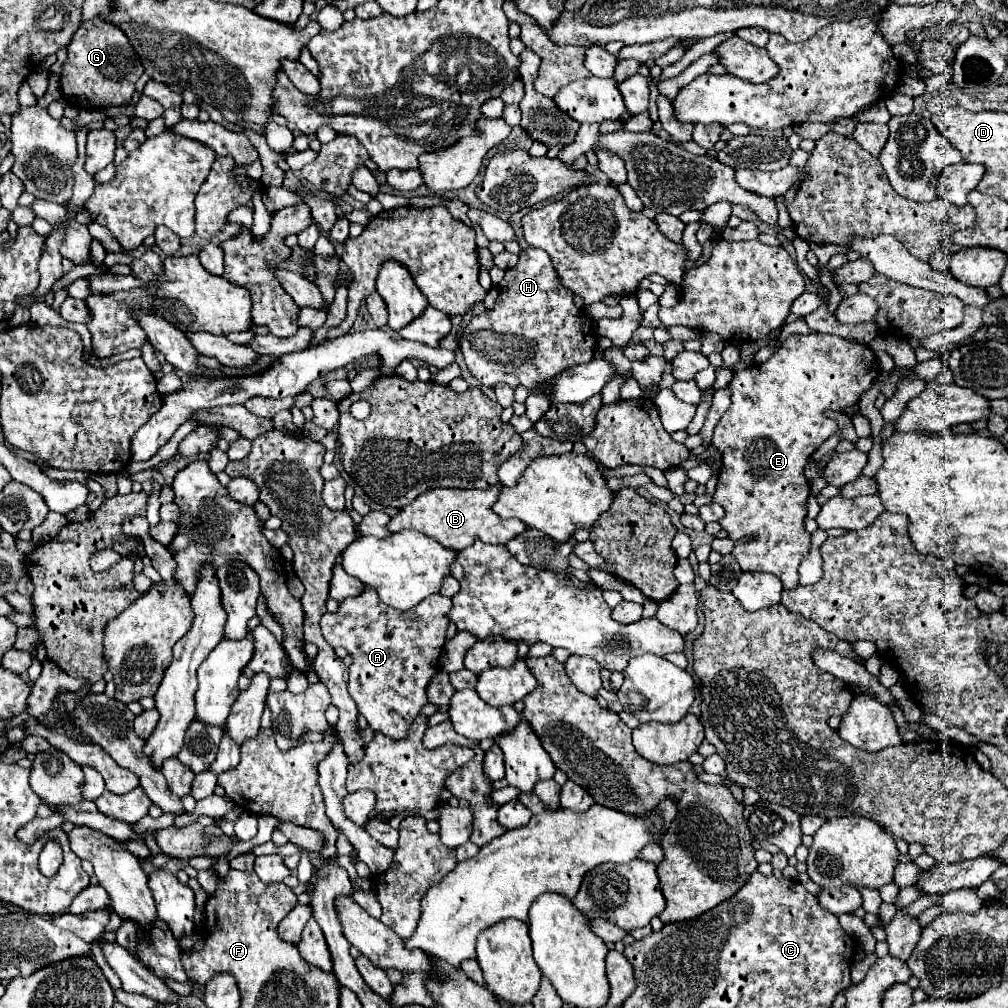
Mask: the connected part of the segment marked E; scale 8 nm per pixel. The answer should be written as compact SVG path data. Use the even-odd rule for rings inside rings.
M820 332L792 334L770 360L734 374L728 386L732 392L732 406L718 420L712 436L712 444L722 452L722 472L718 474L714 502L726 510L720 524L728 530L728 536L736 540L732 554L742 570L774 574L782 580L786 590L798 584L798 566L808 556L812 542L810 534L804 532L806 500L810 496L804 466L812 452L838 430L836 420L826 418L824 410L832 408L844 414L850 406L860 402L862 394L870 390L878 376L880 366L876 364L872 348L856 340Z

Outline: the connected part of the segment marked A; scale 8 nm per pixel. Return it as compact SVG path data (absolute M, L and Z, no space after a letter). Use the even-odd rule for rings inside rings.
M364 588L358 598L346 598L336 612L322 616L320 626L326 642L332 648L346 648L352 656L348 692L374 732L382 732L392 740L406 740L414 716L428 704L426 686L440 670L450 608L450 598L432 594L410 612L398 612L382 604L374 588Z

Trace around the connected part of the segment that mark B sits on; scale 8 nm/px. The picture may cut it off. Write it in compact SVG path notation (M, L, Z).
M496 484L488 490L450 490L450 488L436 488L420 494L412 504L402 508L390 522L390 532L400 532L404 528L422 532L434 540L438 540L442 546L452 550L462 550L474 544L474 540L482 540L486 544L506 544L518 532L526 530L526 524L522 520L502 520L498 514L494 514L492 506L494 500L498 500L498 492L502 490L502 484Z

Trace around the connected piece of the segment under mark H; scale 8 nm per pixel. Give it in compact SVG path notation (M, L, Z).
M526 248L520 254L518 264L506 270L504 280L500 282L498 304L470 320L464 336L460 338L460 348L472 376L480 384L494 386L504 382L512 388L524 386L530 394L538 394L538 384L546 384L546 380L554 380L558 372L574 368L574 364L588 362L594 356L596 326L592 318L574 304L574 294L558 280L550 256L540 248Z

